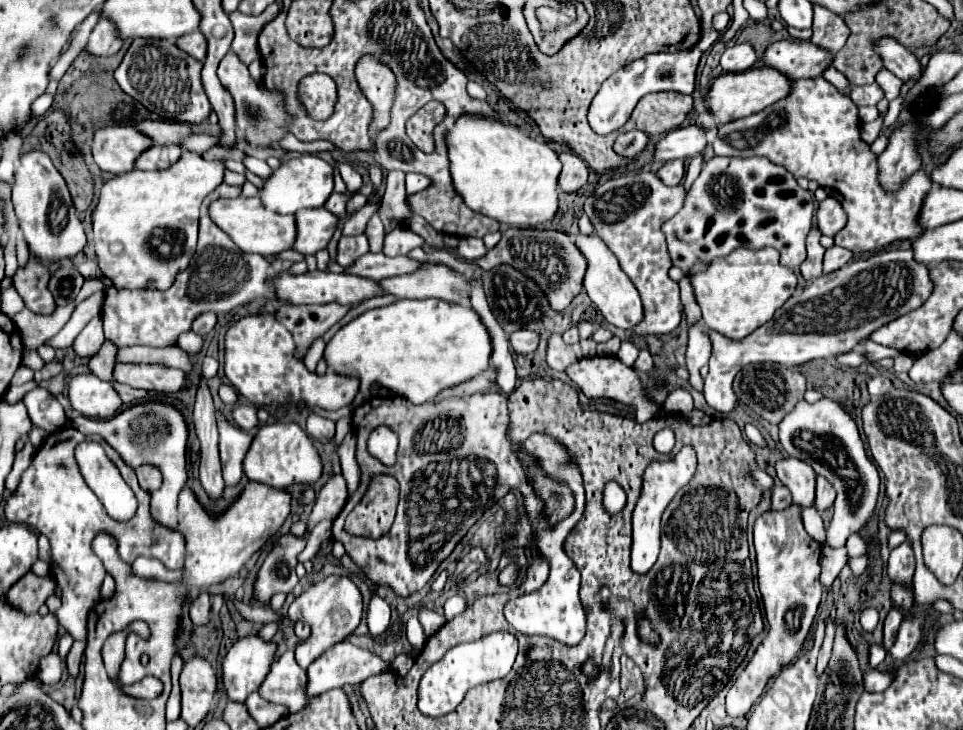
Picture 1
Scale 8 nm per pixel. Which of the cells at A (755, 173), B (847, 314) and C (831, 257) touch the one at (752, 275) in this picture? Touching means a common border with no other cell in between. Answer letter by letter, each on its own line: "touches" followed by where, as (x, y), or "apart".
A: touches (746, 248)
B: touches (756, 328)
C: apart

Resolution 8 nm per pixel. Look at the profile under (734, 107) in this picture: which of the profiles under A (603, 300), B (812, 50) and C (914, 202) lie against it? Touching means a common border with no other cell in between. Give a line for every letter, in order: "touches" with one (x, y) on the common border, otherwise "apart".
A: apart
B: touches (777, 70)
C: touches (760, 110)

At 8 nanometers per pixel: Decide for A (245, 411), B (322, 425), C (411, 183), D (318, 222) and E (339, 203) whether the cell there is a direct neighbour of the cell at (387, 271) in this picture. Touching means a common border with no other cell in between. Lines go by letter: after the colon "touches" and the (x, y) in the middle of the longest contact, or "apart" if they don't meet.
A: apart
B: apart
C: apart
D: apart
E: apart

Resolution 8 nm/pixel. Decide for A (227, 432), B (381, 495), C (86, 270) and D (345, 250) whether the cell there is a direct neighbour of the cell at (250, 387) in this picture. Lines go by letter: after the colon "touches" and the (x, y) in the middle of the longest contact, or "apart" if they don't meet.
A: apart
B: apart
C: apart
D: apart

